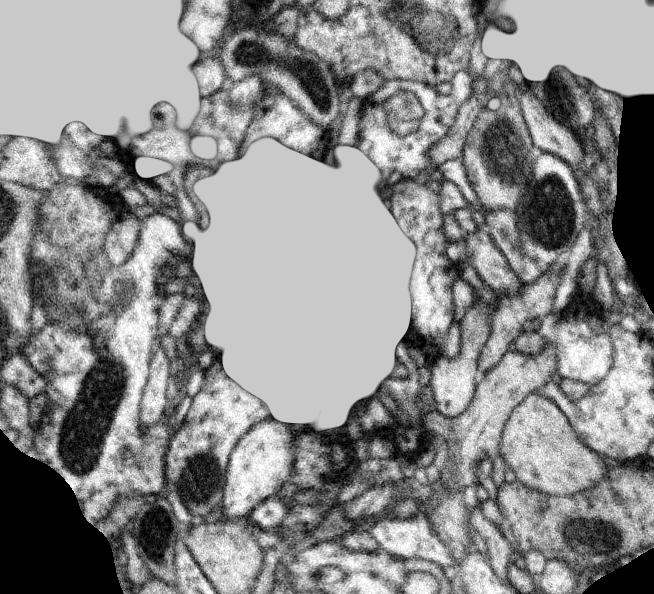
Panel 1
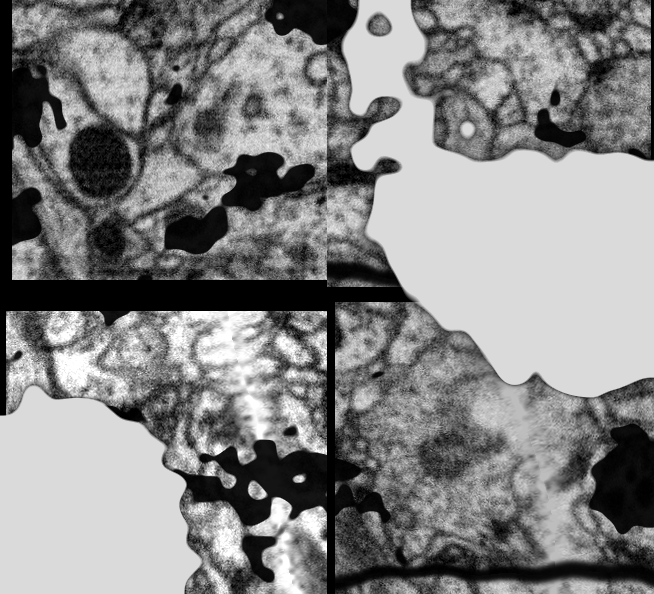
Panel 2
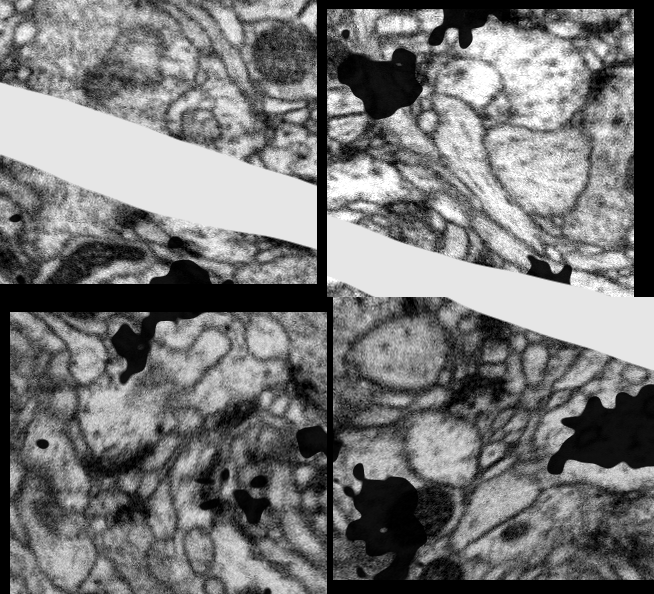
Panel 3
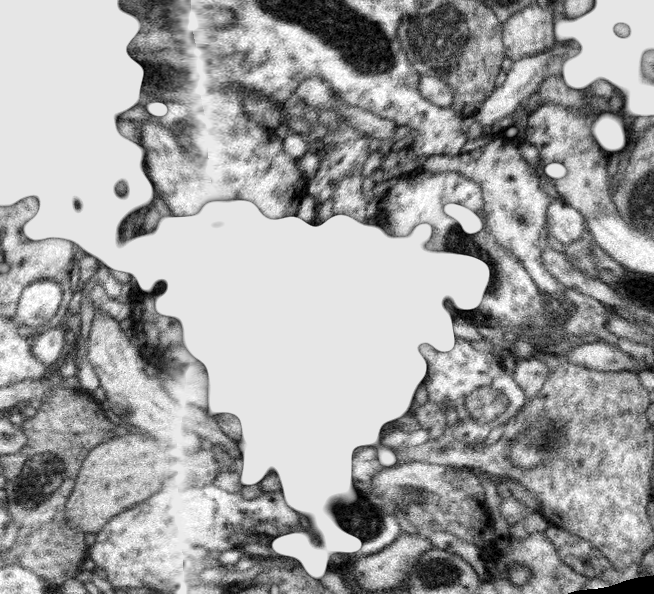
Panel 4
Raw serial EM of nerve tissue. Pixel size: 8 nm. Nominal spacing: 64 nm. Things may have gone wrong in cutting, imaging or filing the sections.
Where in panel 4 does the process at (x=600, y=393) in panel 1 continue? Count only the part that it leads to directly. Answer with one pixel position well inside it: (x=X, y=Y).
(x=136, y=547)

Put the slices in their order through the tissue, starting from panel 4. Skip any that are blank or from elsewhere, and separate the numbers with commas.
4, 1, 3, 2

